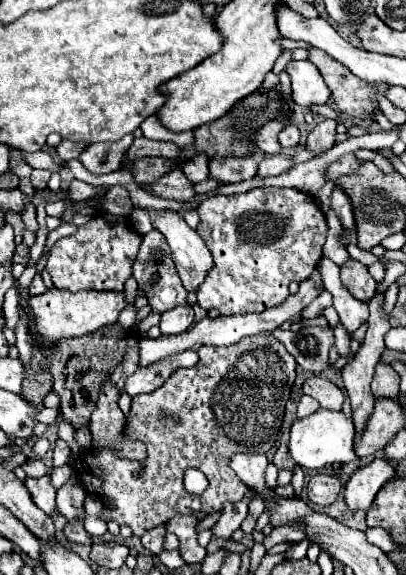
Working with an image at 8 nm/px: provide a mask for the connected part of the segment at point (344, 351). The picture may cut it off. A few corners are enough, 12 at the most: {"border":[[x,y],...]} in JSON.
{"border":[[342,324],[334,326],[340,356],[352,358],[350,338]]}

